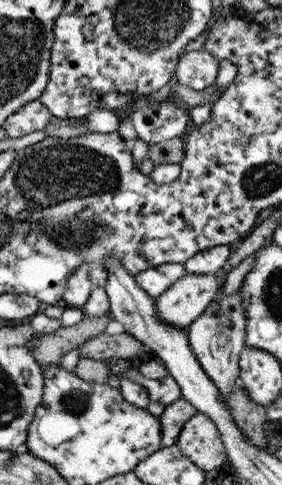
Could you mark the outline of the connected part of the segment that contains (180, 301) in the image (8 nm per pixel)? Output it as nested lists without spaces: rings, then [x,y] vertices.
[[[217,273],[213,274],[189,274],[181,275],[165,292],[159,296],[153,297],[155,307],[157,307],[157,315],[159,319],[163,319],[165,323],[186,330],[187,325],[195,320],[199,313],[203,313],[207,305],[220,295],[221,284],[223,279],[217,277]]]

